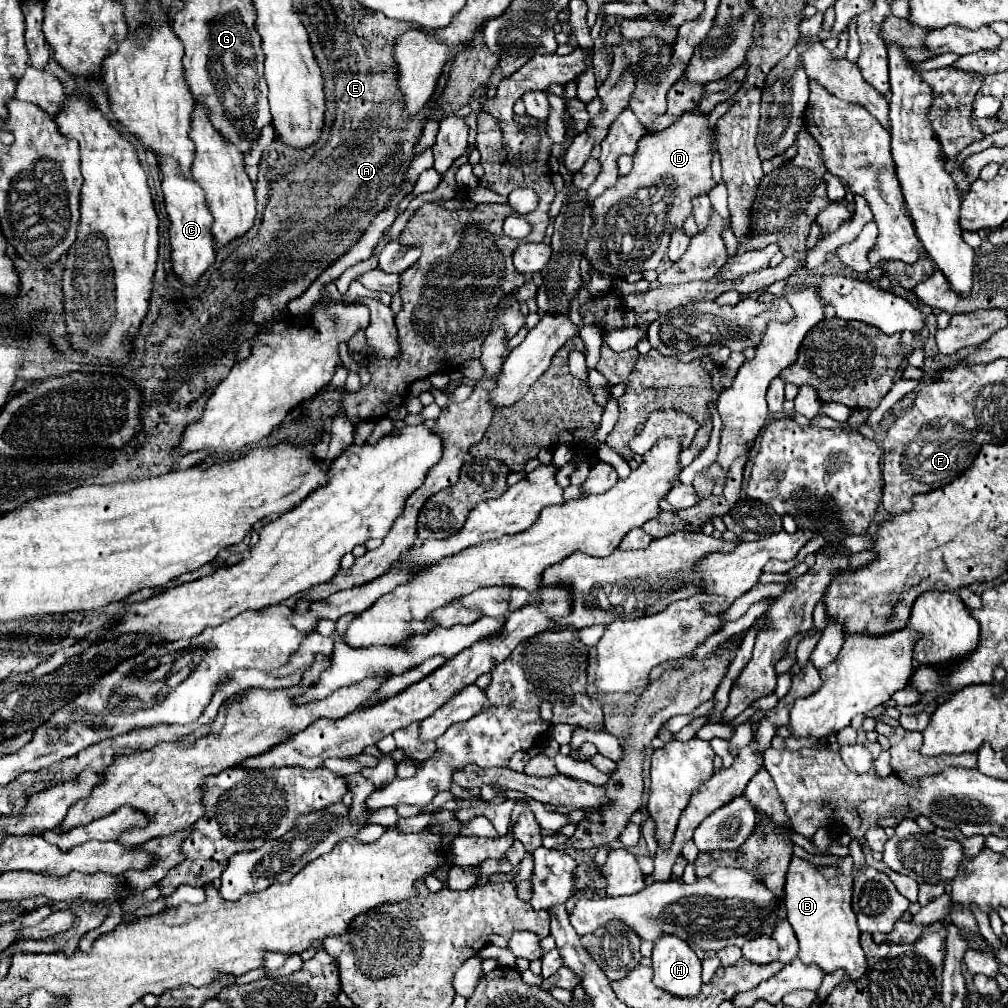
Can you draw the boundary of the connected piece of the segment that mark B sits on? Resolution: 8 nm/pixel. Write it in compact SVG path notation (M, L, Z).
M794 856L790 860L784 884L786 918L792 924L792 930L800 942L798 958L804 964L816 964L824 970L824 974L844 970L846 980L856 980L864 976L868 962L860 946L860 928L856 922L856 914L852 912L854 885L854 878L850 876L850 868L853 868L852 857L844 857L838 868L844 870L844 876L838 876L836 880L826 880L808 860Z

